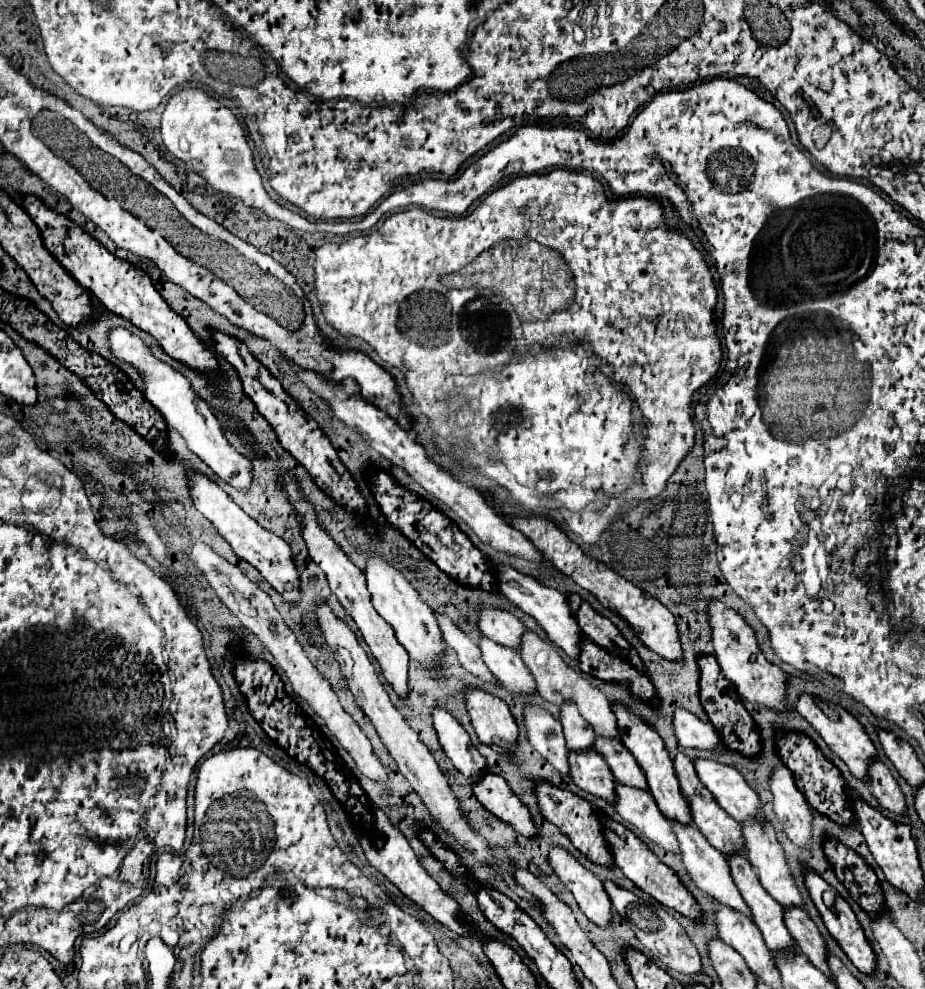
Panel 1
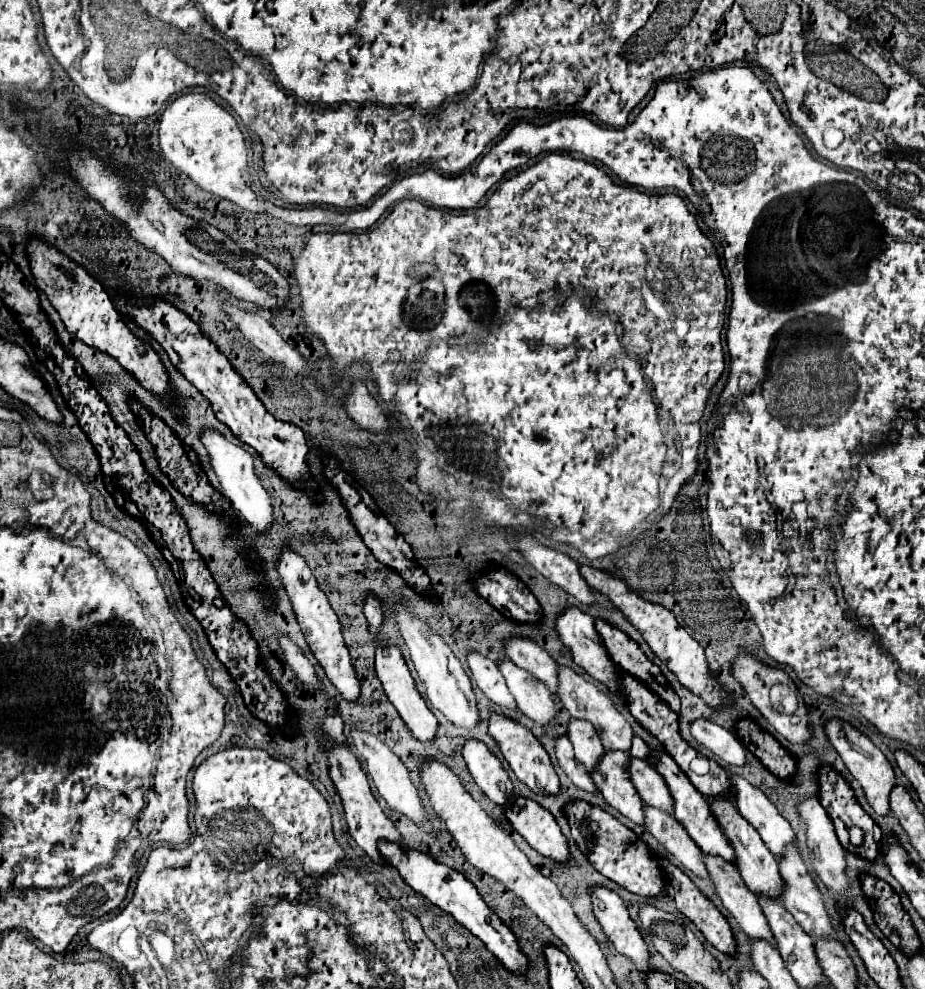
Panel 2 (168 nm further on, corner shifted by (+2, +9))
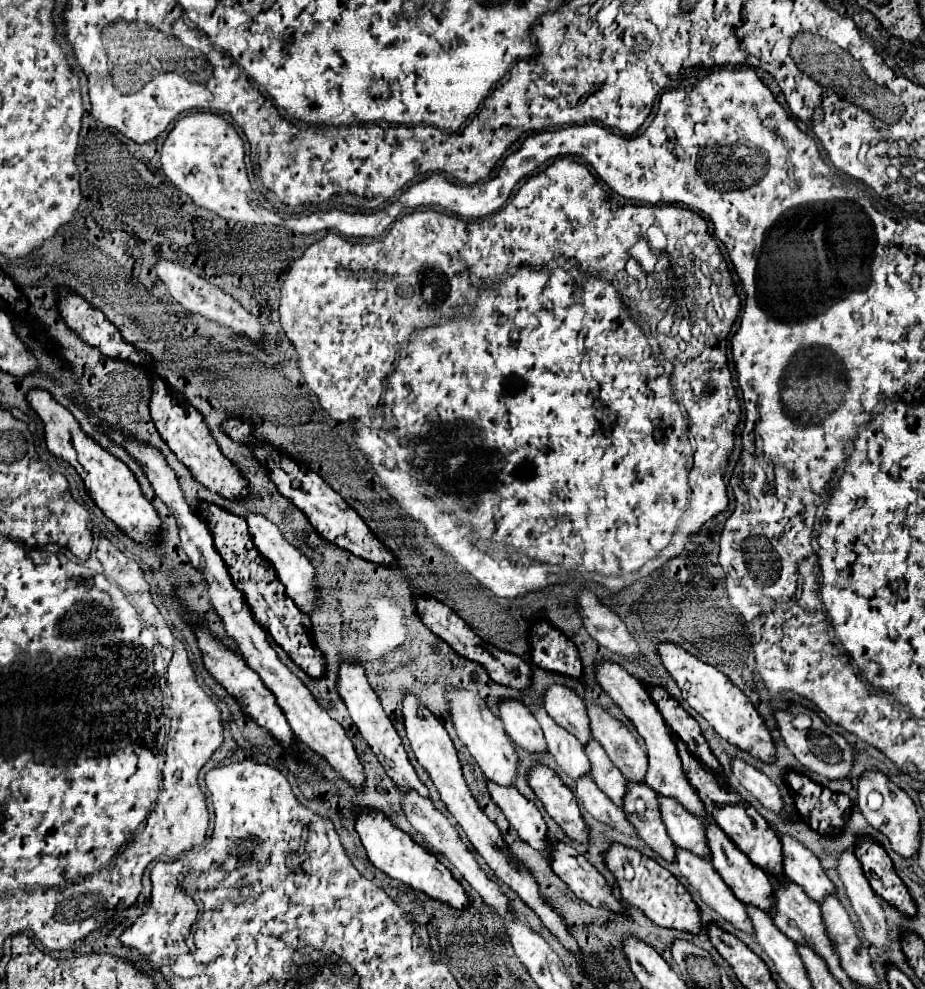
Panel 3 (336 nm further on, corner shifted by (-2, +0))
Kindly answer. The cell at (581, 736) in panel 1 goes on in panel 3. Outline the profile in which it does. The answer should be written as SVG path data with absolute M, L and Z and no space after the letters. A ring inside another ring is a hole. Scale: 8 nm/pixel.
M594 740L588 742L586 754L592 764L592 780L616 806L622 808L628 780L624 780L622 772L612 764L612 760L604 752L604 748L600 748L600 744L596 744Z

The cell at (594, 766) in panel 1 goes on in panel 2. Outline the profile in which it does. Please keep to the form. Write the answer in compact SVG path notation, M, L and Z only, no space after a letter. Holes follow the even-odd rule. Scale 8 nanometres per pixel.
M606 751L590 773L598 793L624 817L642 825L642 799L628 775L628 753Z

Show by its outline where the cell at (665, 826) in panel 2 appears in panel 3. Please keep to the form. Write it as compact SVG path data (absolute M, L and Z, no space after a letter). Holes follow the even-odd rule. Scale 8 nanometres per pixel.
M678 848L676 864L678 864L682 876L690 882L690 886L694 886L698 890L700 898L712 910L716 910L734 928L738 928L750 936L754 934L746 906L740 904L740 900L736 900L734 892L726 886L726 882L714 870L712 862L700 860L700 856L692 856L692 852L684 852Z

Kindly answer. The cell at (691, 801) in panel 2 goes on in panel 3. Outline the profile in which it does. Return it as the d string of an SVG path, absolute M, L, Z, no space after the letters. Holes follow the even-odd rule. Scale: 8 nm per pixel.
M706 826L706 832L708 832L708 846L712 850L712 864L716 872L726 880L730 890L736 894L736 898L748 906L756 906L764 910L766 914L772 914L774 912L774 884L768 878L768 874L762 872L762 868L756 868L756 864L752 864L748 856L744 856L744 852L740 852L718 826L716 828Z

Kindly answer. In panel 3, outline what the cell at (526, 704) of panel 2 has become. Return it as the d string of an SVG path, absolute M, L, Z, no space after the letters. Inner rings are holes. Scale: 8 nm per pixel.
M534 708L532 710L536 720L540 722L546 742L548 742L548 752L554 756L556 764L572 778L578 780L582 776L590 774L590 760L584 754L584 746L572 736L570 732L564 732L564 728L556 726L556 722L544 712L544 708Z

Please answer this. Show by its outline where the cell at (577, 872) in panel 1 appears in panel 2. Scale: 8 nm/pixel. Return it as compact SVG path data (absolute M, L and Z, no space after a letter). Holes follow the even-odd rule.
M590 885L588 893L592 899L594 915L596 915L598 923L602 925L606 937L614 943L616 951L630 957L636 963L638 971L646 973L648 969L652 969L650 961L648 961L648 957L650 957L648 947L646 947L636 923L630 919L624 901L616 895L616 891L612 891L604 885Z

